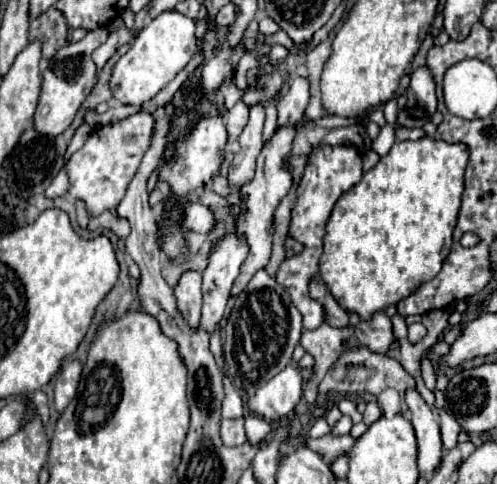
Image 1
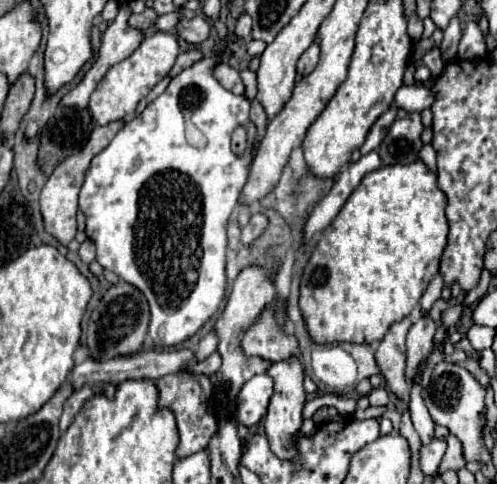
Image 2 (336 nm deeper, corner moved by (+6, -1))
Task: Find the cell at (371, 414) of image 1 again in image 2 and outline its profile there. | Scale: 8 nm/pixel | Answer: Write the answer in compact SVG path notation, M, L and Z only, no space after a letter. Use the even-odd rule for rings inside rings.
M379 387L379 389L373 389L373 391L369 393L371 407L385 407L385 405L387 405L387 399L389 399L389 395L387 395L387 391L385 391L383 387Z

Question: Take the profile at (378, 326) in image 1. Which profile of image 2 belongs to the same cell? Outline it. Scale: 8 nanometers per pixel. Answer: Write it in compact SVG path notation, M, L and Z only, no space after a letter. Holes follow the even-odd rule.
M409 317L393 323L375 351L375 361L387 381L387 389L401 401L409 401L409 385L405 379L405 337L409 327Z

